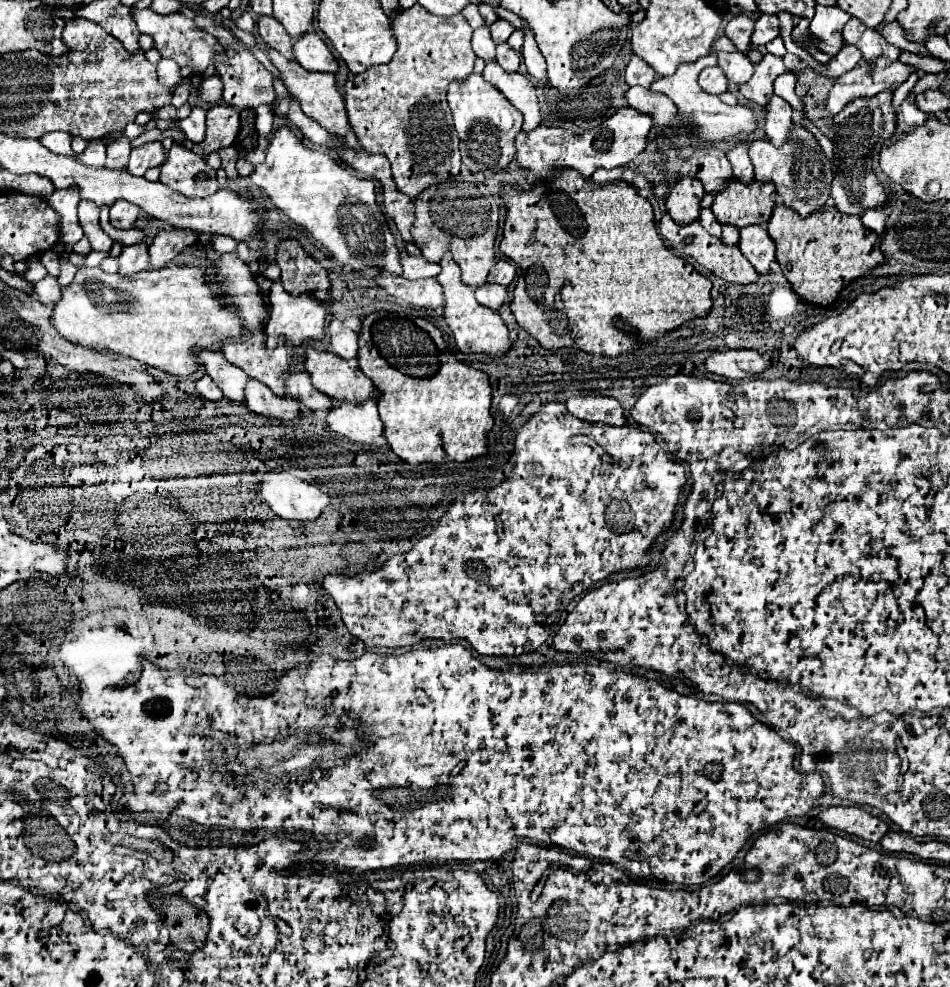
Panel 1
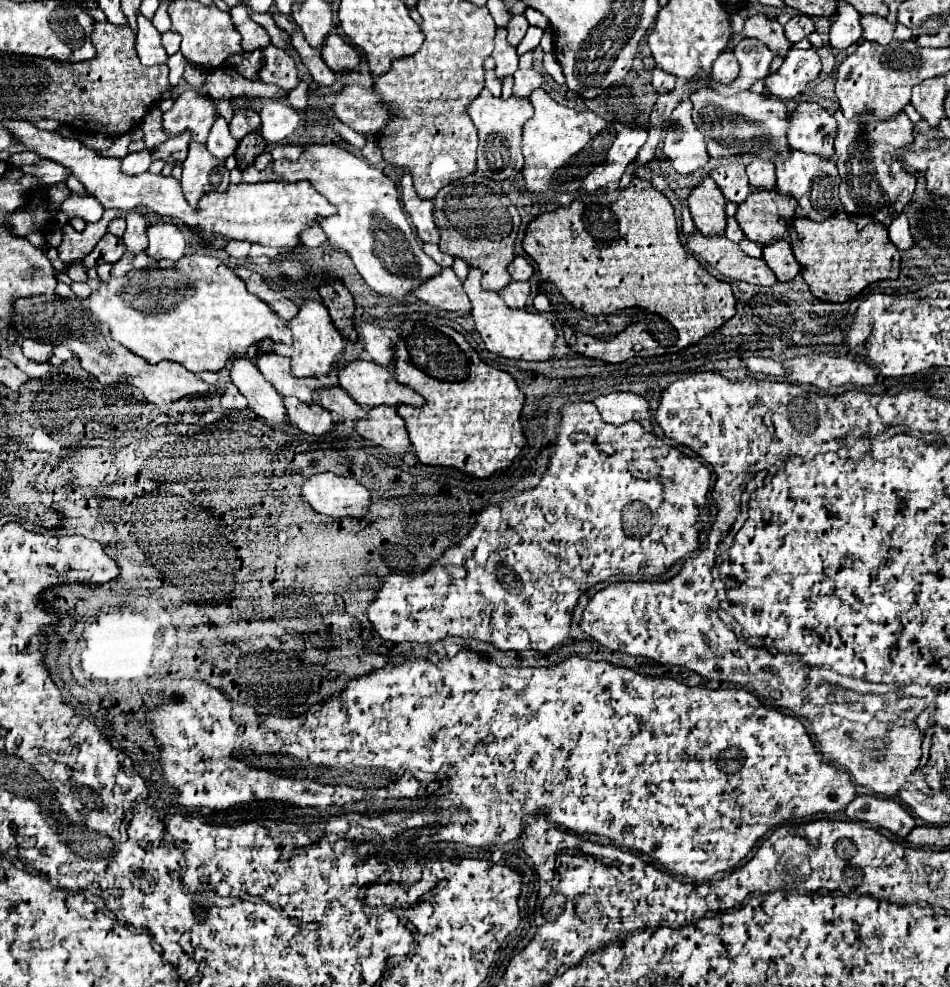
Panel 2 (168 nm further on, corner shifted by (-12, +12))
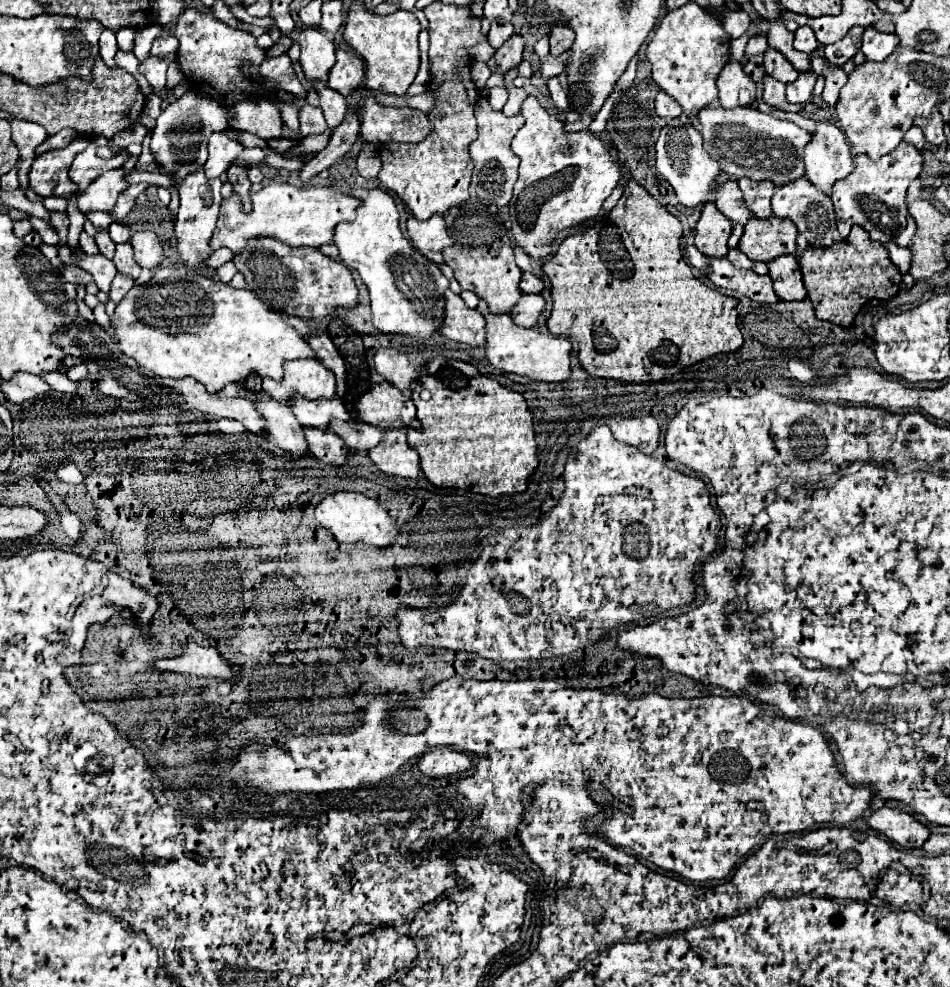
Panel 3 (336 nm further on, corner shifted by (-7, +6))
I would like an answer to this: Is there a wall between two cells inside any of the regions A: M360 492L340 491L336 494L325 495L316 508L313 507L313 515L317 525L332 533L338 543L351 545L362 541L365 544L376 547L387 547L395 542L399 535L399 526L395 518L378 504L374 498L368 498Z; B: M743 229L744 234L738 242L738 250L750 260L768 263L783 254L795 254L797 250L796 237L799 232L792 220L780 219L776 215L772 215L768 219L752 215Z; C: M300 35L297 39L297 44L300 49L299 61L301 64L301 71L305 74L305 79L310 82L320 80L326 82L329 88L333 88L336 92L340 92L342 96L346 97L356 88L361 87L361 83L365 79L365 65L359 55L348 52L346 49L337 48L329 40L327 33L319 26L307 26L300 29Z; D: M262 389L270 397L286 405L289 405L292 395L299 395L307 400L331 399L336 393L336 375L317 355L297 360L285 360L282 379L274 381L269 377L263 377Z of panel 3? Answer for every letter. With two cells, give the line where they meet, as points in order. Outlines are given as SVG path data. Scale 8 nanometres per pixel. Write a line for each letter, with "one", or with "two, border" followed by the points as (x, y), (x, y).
A: one
B: one
C: two, border (337, 48), (334, 52), (335, 61), (327, 74), (326, 81)
D: one

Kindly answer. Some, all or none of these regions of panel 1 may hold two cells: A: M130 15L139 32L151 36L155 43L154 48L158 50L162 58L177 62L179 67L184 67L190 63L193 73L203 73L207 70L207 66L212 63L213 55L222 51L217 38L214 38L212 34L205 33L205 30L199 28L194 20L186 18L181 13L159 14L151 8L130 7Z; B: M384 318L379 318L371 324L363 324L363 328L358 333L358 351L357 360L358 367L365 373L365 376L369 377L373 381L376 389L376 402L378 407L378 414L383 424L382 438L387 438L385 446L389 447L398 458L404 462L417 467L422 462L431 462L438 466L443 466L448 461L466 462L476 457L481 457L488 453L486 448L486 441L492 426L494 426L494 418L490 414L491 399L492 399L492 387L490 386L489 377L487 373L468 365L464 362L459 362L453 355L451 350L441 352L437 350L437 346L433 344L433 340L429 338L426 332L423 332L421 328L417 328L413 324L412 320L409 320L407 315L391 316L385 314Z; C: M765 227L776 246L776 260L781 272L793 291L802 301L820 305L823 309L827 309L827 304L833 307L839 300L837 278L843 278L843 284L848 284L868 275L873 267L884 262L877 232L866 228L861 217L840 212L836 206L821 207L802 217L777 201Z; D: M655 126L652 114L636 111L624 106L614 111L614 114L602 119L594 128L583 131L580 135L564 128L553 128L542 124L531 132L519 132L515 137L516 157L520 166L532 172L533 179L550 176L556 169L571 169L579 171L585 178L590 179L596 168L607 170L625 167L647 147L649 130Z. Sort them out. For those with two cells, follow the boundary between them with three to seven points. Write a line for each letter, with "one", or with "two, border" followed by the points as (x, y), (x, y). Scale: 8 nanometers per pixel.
A: one
B: one
C: one
D: one

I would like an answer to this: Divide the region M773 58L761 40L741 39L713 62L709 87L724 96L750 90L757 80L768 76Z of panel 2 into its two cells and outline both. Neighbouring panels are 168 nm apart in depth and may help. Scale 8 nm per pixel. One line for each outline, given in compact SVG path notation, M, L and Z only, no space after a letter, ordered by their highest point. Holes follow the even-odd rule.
M745 38L737 45L732 46L732 51L740 64L740 74L731 84L709 82L709 87L724 96L750 90L757 80L764 80L769 74L769 67L774 55L761 40Z
M732 48L726 49L712 64L711 82L723 85L736 81L740 74L740 64Z

